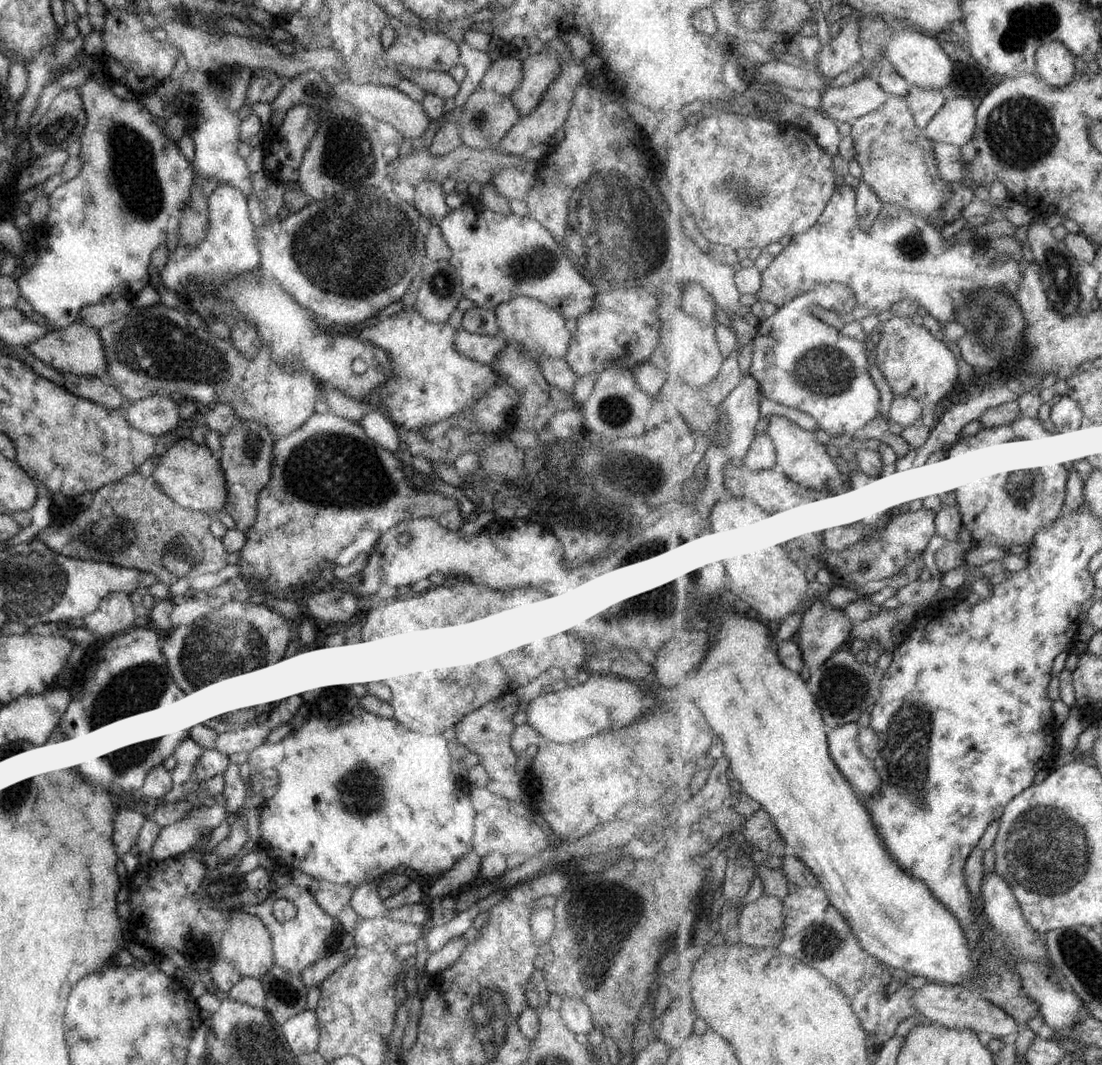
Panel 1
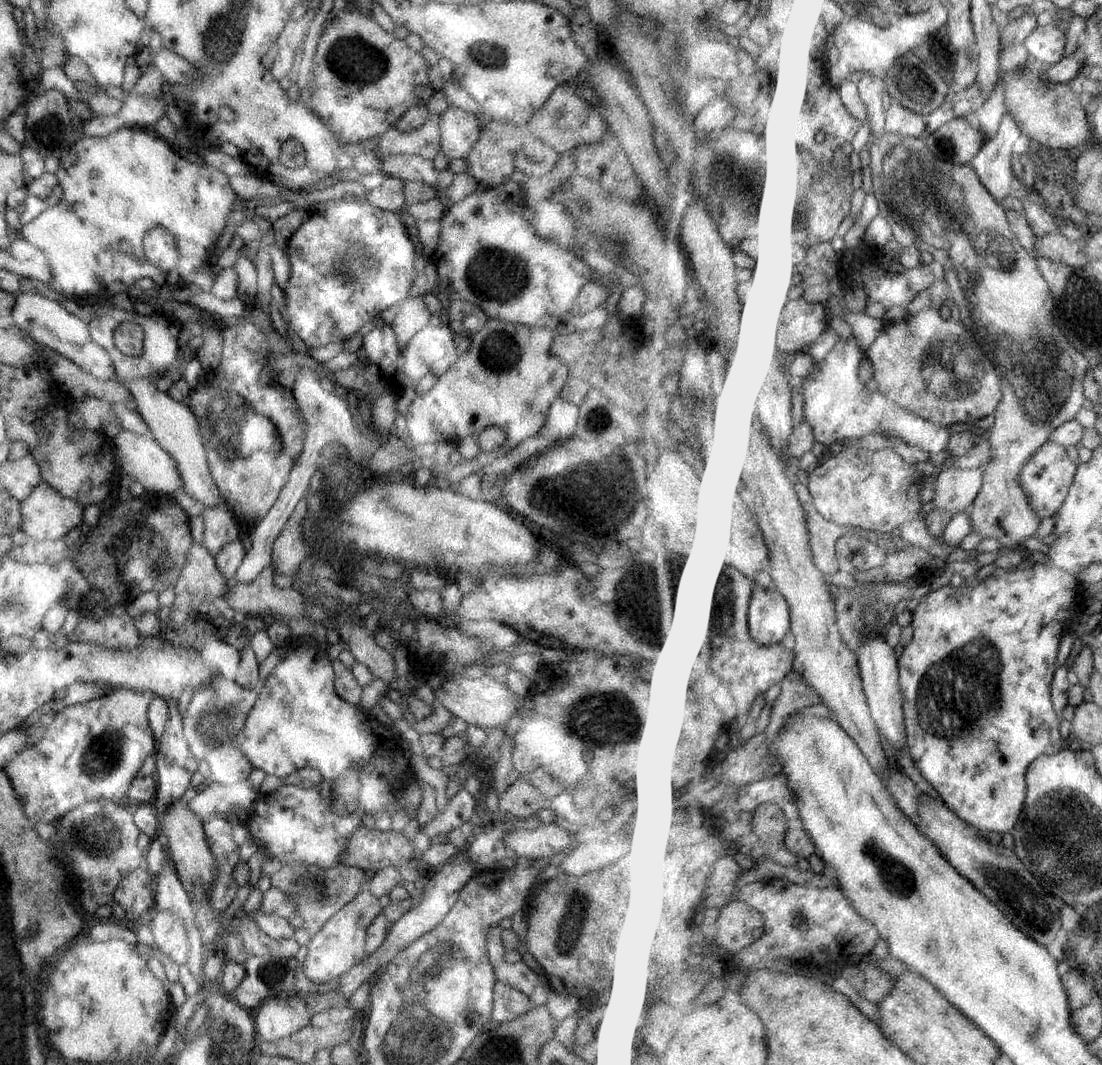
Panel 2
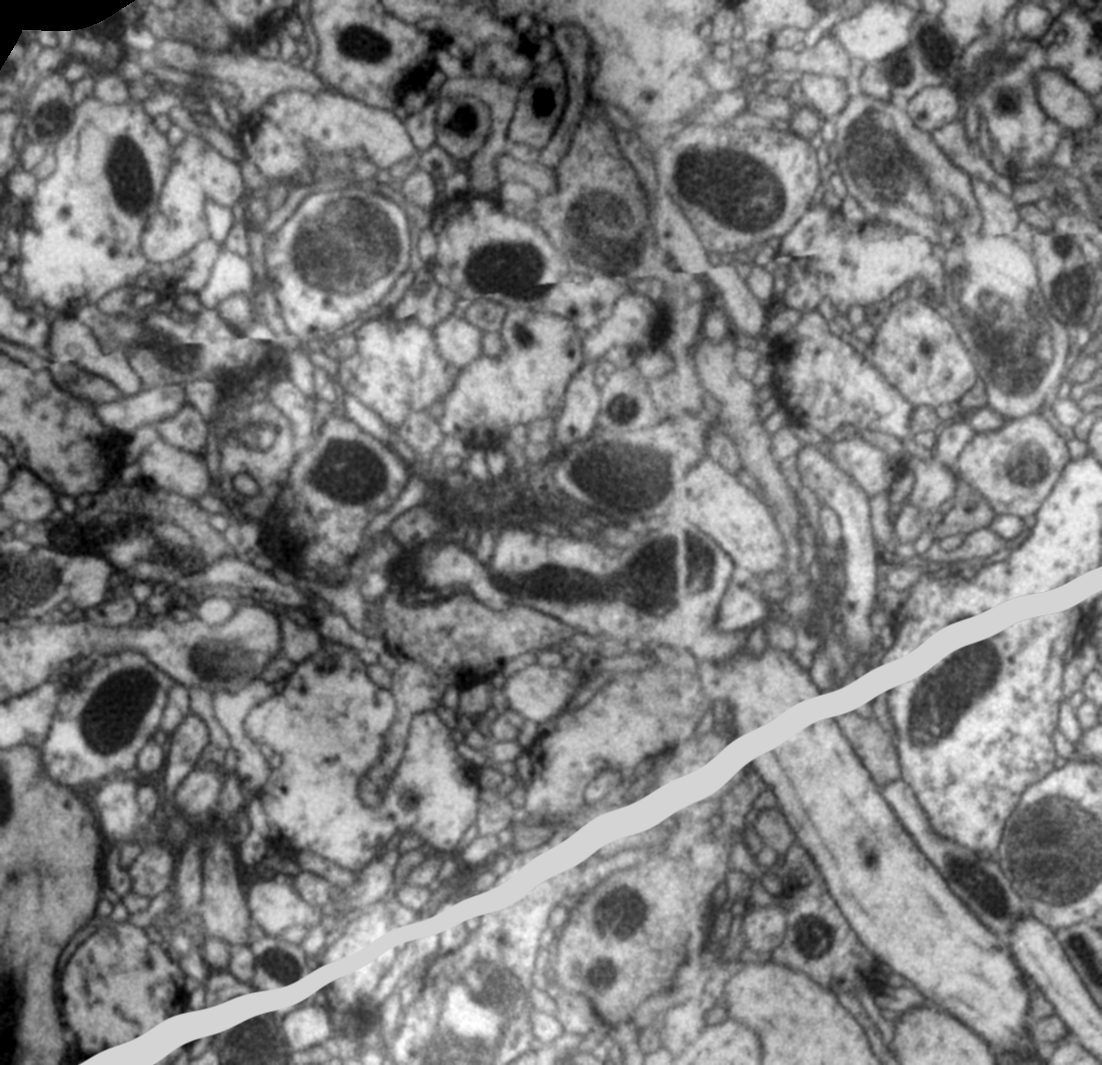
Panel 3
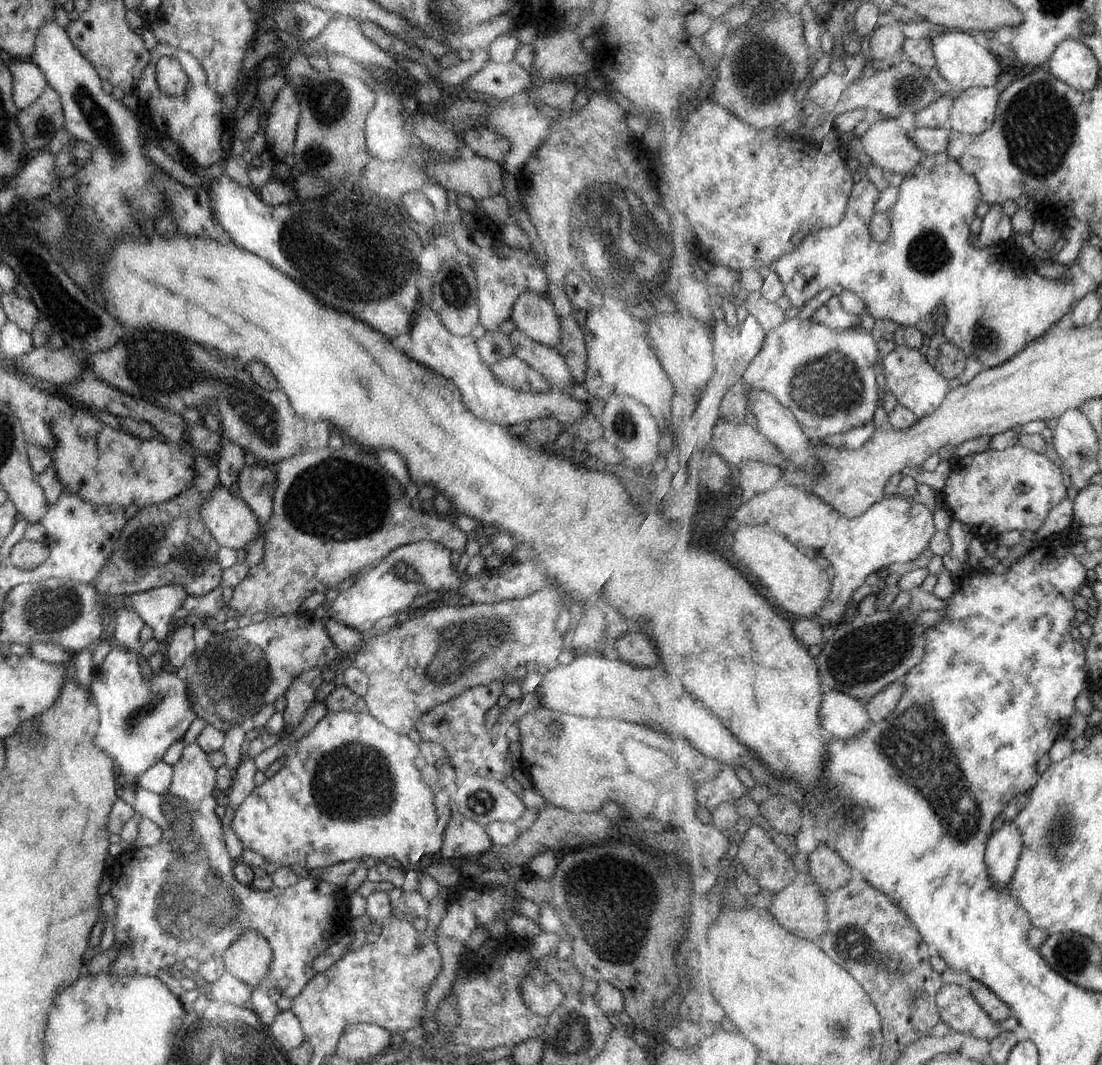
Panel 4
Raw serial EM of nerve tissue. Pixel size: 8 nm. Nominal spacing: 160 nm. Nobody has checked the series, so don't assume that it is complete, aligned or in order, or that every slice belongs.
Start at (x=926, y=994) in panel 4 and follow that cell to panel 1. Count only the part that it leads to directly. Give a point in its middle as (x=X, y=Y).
(x=815, y=931)

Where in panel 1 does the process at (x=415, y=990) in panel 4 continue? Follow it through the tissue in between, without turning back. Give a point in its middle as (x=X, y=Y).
(x=356, y=1010)

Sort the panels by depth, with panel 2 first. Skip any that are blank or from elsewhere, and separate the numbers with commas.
2, 3, 1, 4

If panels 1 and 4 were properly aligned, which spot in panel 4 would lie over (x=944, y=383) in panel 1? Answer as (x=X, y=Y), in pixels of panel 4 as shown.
(x=949, y=405)

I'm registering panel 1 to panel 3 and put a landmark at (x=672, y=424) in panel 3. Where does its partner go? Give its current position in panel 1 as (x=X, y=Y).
(x=665, y=427)

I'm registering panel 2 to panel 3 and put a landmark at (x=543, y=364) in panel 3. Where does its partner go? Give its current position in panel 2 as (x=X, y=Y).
(x=521, y=373)

